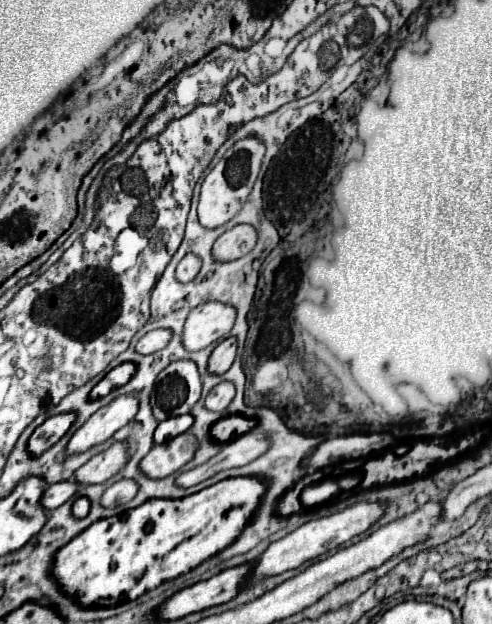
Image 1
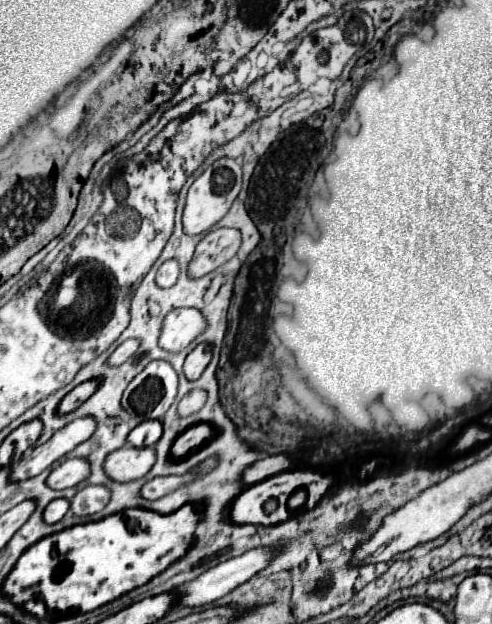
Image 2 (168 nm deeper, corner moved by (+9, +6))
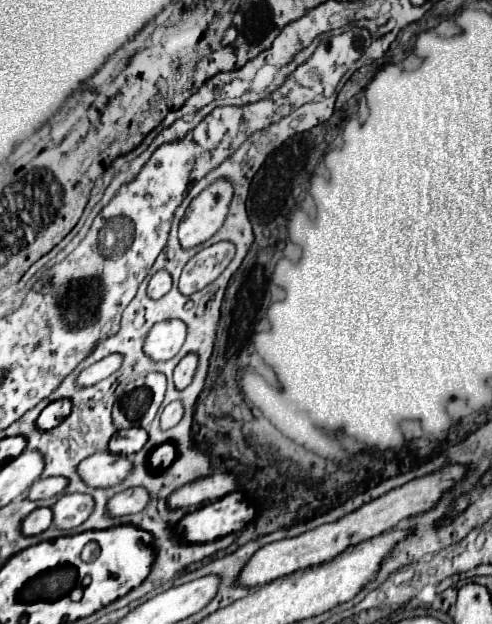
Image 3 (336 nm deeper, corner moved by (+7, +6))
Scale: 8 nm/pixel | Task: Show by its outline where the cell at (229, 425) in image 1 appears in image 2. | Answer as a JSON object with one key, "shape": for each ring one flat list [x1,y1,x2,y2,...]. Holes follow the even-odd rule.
{"shape":[[205,422,187,428,187,430,175,440,175,444,173,444,173,448,171,448,173,458,175,458,175,460,181,460,181,458,197,452,205,442,213,440,215,434,217,434,217,428,213,428,211,424,205,424]]}

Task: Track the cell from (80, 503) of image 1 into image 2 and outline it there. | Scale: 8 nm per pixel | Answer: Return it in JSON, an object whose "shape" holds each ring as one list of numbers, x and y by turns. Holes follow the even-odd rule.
{"shape":[[57,498,57,500,53,500,53,502,45,508,43,518,45,518,47,524,55,524,55,522,59,522,67,512,69,512,69,500]]}

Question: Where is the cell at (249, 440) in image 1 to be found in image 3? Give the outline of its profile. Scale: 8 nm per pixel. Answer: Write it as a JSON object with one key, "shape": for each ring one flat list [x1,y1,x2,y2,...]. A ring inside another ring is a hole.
{"shape":[[129,488,125,492,115,494,107,502,107,514,113,518,137,514,145,508,145,504,147,504,147,490,145,488]]}

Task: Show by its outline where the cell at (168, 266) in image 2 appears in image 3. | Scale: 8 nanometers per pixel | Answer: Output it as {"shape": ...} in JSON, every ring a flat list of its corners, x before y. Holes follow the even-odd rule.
{"shape":[[157,272,153,274,153,278,149,280,147,286,147,296,157,300,161,296,165,296,171,290,171,276,167,276,167,272]]}

